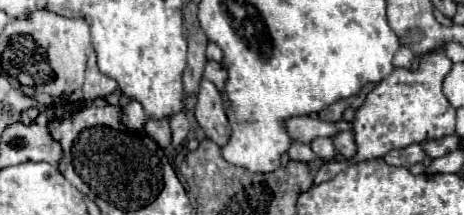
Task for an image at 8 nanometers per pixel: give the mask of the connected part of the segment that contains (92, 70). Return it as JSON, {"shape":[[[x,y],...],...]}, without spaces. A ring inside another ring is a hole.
{"shape":[[[90,51],[86,81],[84,81],[84,87],[82,87],[84,89],[84,99],[94,101],[98,97],[108,97],[116,87],[118,87],[118,83],[112,77],[100,73],[100,69],[96,67],[96,53]]]}

